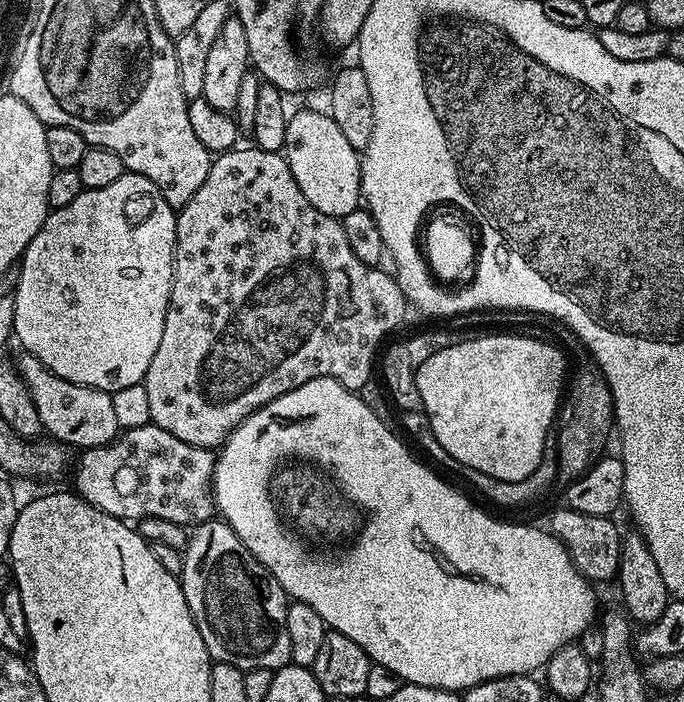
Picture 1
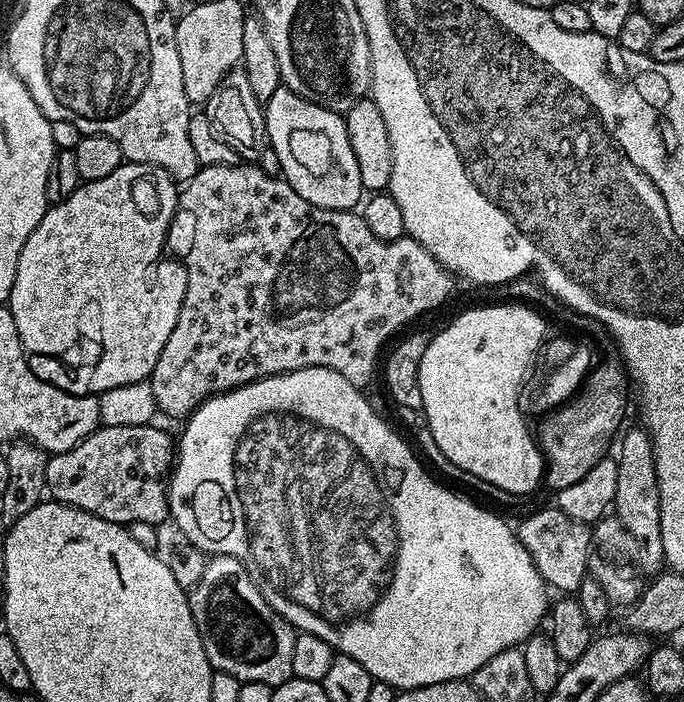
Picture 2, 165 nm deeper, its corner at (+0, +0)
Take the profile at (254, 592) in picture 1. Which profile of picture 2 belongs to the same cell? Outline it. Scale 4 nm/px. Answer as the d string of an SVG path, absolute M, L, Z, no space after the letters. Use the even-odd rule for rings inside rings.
M212 556L206 566L206 571L198 581L198 586L194 586L188 592L188 605L194 614L194 622L200 631L200 637L204 643L204 649L206 650L206 658L212 663L215 671L230 674L234 678L241 680L241 682L249 680L250 682L262 682L263 684L271 684L273 686L285 684L287 680L293 679L292 659L294 658L294 642L296 641L298 633L291 624L285 622L282 617L276 613L274 606L270 606L266 602L266 598L262 598L262 590L253 582L252 575L246 570L246 566L242 566L242 562L238 562L238 558L234 558L233 556Z

